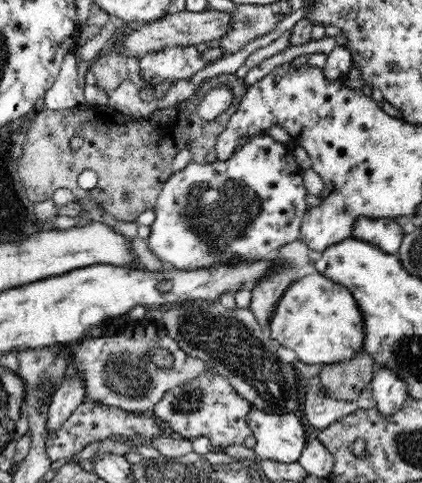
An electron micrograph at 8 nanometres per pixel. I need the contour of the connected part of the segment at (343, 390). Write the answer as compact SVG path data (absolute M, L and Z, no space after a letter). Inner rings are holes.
M365 349L348 362L323 365L320 370L322 392L335 400L355 400L369 386L377 365Z

